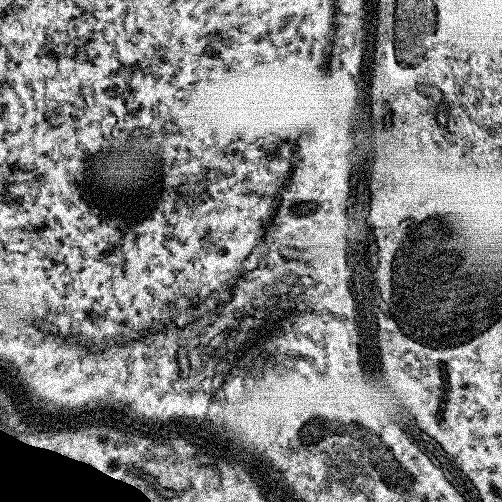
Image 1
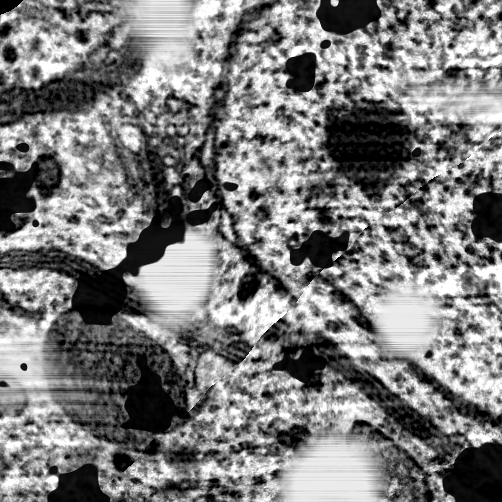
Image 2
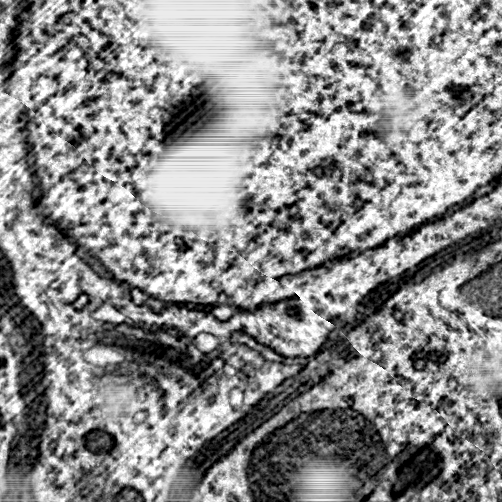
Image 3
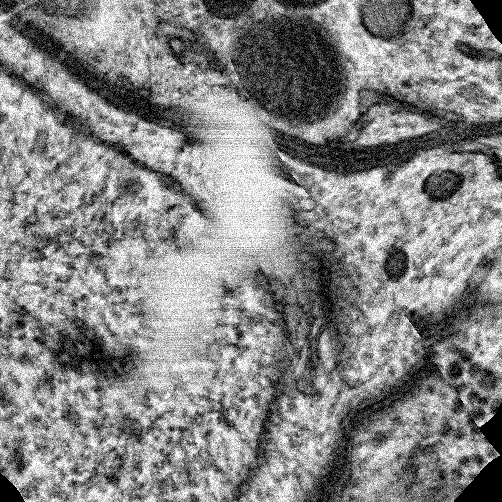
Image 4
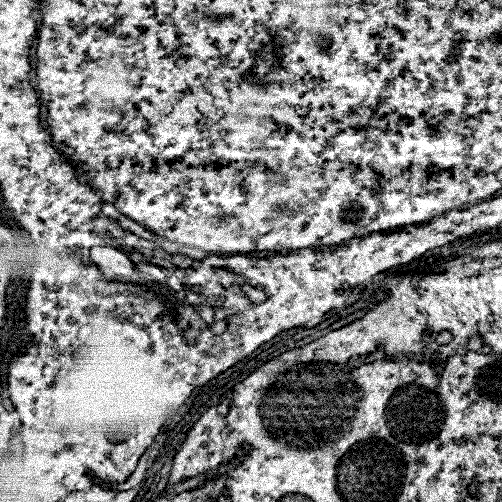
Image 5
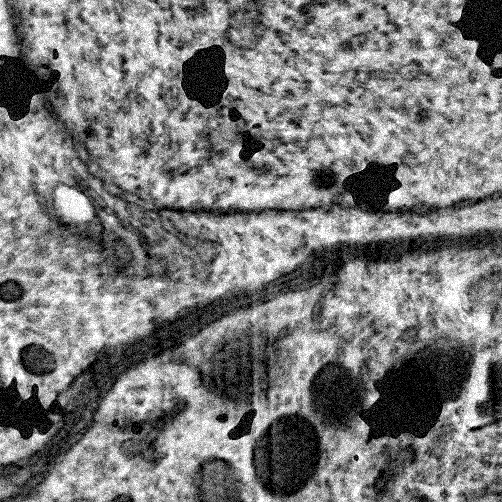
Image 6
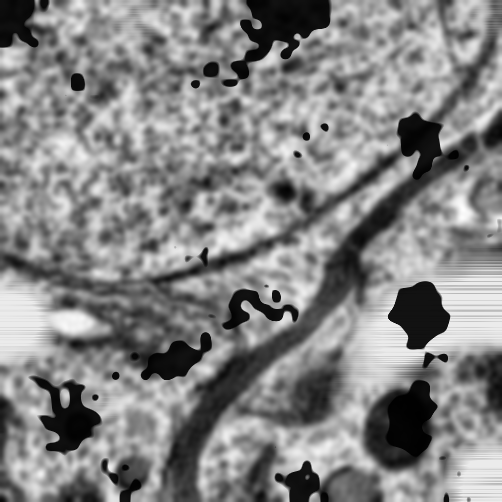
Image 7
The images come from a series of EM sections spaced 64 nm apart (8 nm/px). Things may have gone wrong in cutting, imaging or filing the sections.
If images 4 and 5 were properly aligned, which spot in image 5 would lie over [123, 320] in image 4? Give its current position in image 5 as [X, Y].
[259, 121]

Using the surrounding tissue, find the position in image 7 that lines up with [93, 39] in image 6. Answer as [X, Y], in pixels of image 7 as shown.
[33, 184]

